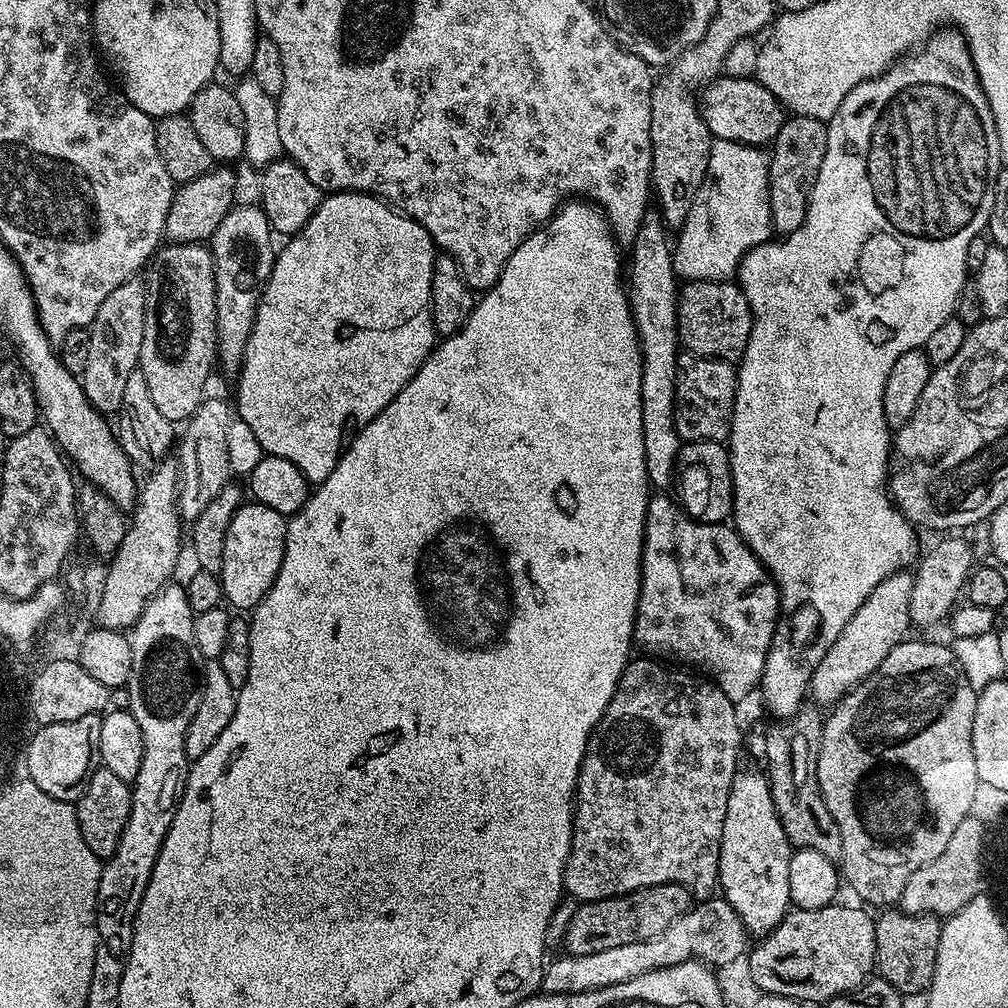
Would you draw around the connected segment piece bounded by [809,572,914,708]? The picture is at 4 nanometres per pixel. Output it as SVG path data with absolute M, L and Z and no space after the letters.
M906 572L888 576L868 596L854 618L843 628L834 646L823 656L822 662L815 668L809 684L811 699L819 707L832 708L848 696L853 688L876 672L890 650L901 643L910 628L909 600L913 592L913 577Z

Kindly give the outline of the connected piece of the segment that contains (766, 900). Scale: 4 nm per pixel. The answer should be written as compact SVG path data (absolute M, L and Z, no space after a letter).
M737 771L732 779L732 789L728 795L726 818L722 826L720 839L720 874L719 887L724 887L723 899L736 912L740 923L756 938L763 938L774 931L784 921L790 911L790 858L793 847L788 843L786 834L782 830L782 822L774 810L772 801L772 787L768 784L768 777L763 771Z

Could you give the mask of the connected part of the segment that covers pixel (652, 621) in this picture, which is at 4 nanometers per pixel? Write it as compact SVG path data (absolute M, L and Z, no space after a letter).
M656 494L648 501L648 517L644 519L644 553L640 556L640 600L636 603L635 643L639 647L641 644L648 651L645 653L649 657L663 658L665 661L675 662L680 666L693 664L694 667L701 668L705 672L701 673L717 688L720 688L722 694L726 694L726 698L730 698L733 702L741 702L740 700L746 699L751 692L755 693L758 685L764 679L764 663L778 631L776 615L781 615L782 612L780 590L776 587L775 580L766 574L764 565L748 549L748 545L744 543L744 539L741 538L735 527L727 523L699 524L696 520L689 518L688 513L680 507L679 503L671 495L669 496L668 494Z

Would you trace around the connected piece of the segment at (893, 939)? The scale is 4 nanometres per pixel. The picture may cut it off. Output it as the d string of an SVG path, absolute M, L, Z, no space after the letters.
M903 911L888 912L881 920L875 921L876 926L876 963L880 968L879 975L887 984L891 984L897 992L907 994L909 992L924 992L932 983L932 975L936 969L936 951L940 945L940 929L942 927L939 919L928 914L905 914Z

